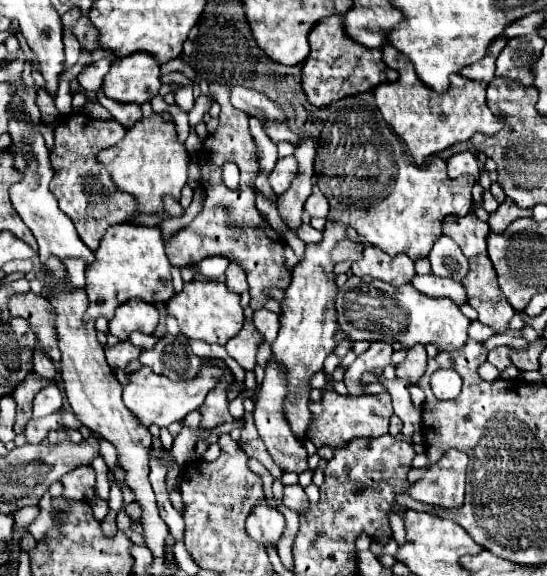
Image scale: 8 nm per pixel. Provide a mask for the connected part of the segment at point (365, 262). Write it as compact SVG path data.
M367 245L363 259L353 263L351 271L357 277L373 277L399 287L399 285L411 283L415 275L415 265L413 265L413 259L409 259L407 255L389 257L379 247Z

